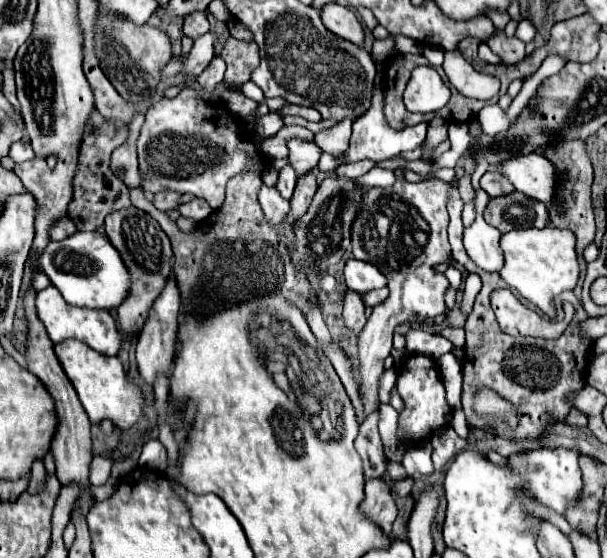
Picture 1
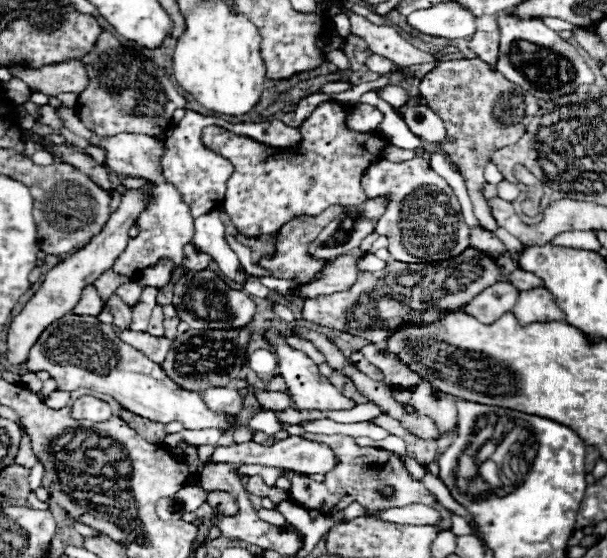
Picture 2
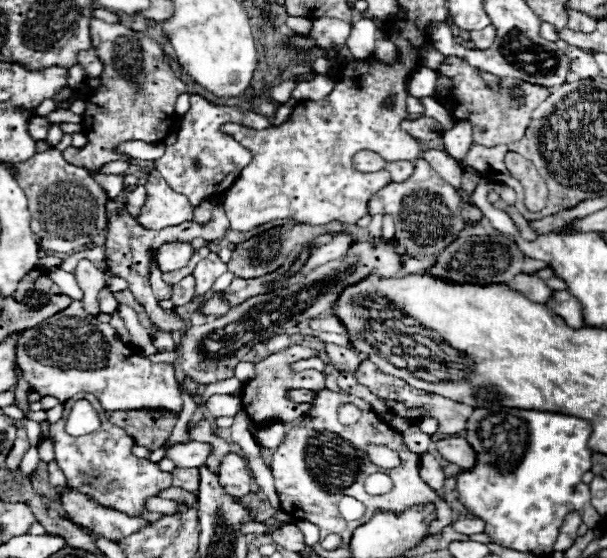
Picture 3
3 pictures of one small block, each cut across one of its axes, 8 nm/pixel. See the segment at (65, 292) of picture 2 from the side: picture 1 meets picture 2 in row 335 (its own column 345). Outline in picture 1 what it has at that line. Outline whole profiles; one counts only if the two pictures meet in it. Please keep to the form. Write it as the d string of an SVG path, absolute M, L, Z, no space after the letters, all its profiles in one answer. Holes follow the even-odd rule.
M328 4L322 8L320 16L322 16L324 26L334 36L354 42L356 46L364 46L364 28L360 26L354 10L340 4Z

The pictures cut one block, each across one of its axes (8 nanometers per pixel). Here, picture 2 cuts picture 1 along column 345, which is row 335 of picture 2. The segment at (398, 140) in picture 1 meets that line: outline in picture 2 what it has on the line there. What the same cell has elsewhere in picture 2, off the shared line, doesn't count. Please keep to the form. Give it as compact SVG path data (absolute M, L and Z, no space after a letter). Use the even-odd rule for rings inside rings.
M156 304L154 310L152 310L152 316L150 316L150 324L148 324L148 334L152 336L164 336L164 326L162 326L162 306Z

